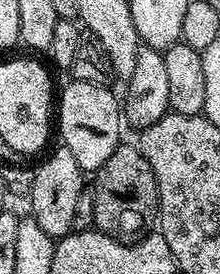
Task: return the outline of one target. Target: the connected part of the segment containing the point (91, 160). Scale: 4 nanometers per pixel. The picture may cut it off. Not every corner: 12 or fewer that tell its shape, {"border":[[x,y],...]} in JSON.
{"border":[[67,81],[56,134],[83,172],[120,144],[124,118],[109,85]]}

